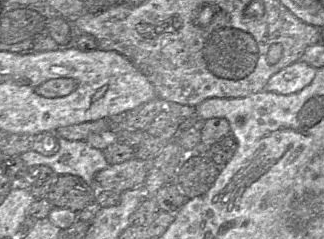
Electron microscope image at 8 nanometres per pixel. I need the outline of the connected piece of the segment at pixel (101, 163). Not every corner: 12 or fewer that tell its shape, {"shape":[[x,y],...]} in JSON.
{"shape":[[58,137],[51,156],[30,149],[27,167],[45,165],[56,175],[76,175],[92,185],[110,166],[86,141]]}

